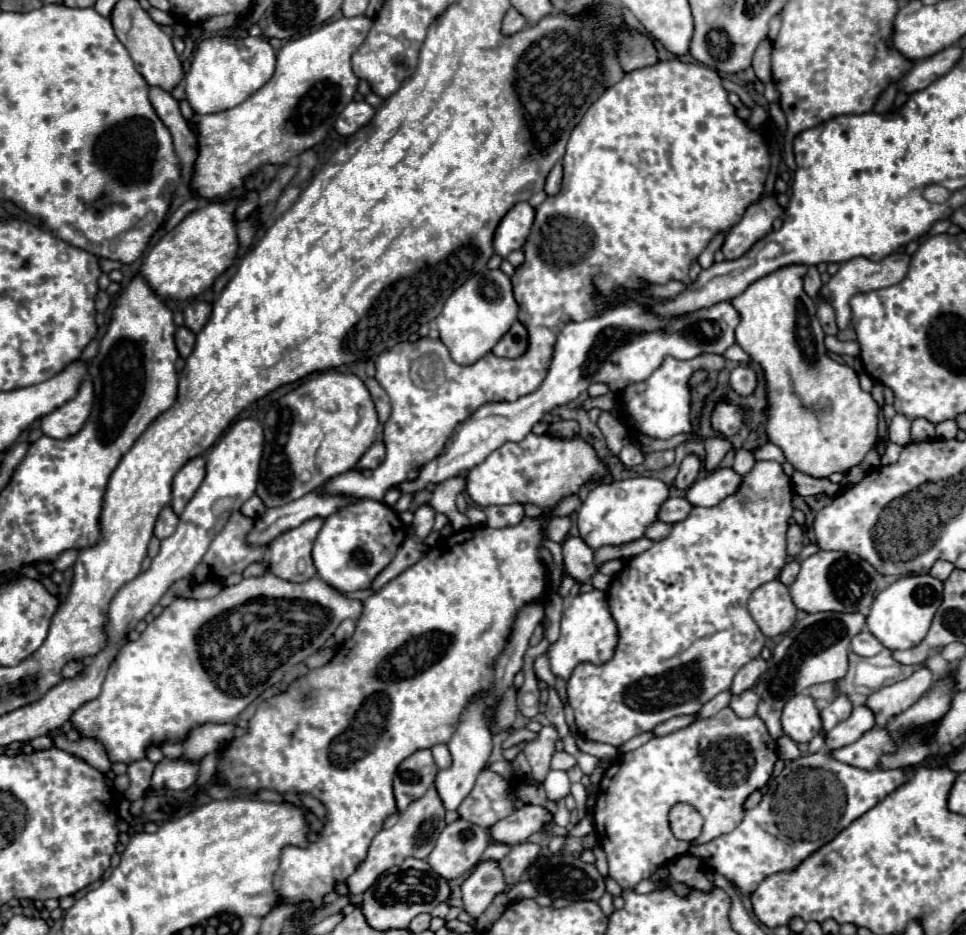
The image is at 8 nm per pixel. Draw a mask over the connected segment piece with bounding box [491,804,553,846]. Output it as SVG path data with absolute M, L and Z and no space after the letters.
M525 804L511 812L507 818L499 820L491 836L501 842L501 844L519 844L525 842L531 834L539 832L547 822L553 820L553 814L545 806L535 806L535 804Z

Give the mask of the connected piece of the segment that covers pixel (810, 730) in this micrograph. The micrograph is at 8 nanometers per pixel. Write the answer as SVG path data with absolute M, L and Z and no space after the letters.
M807 694L793 696L781 716L783 732L795 742L809 742L817 732L821 732L821 718L815 700Z

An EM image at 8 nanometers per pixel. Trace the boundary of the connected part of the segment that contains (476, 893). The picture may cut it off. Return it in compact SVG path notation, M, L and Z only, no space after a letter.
M495 860L481 862L475 872L463 882L463 908L471 918L477 918L485 912L491 900L505 890L503 872Z

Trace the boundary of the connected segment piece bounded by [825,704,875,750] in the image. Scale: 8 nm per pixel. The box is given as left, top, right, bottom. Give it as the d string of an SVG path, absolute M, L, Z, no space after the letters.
M865 704L853 706L851 716L827 732L827 736L825 736L827 750L835 750L839 746L847 746L847 744L855 742L855 738L861 738L873 726L875 726L875 714Z

